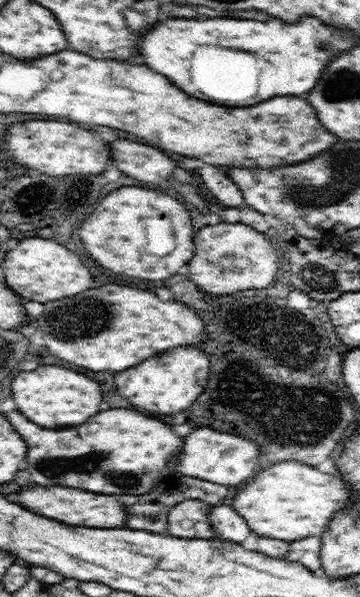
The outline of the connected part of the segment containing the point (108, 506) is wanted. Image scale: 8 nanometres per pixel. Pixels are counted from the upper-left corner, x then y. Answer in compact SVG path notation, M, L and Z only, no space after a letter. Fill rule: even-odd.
M32 486L20 490L20 504L42 516L62 520L72 526L92 526L92 528L120 528L124 526L124 506L106 494L90 494L86 490L74 490L68 486Z

